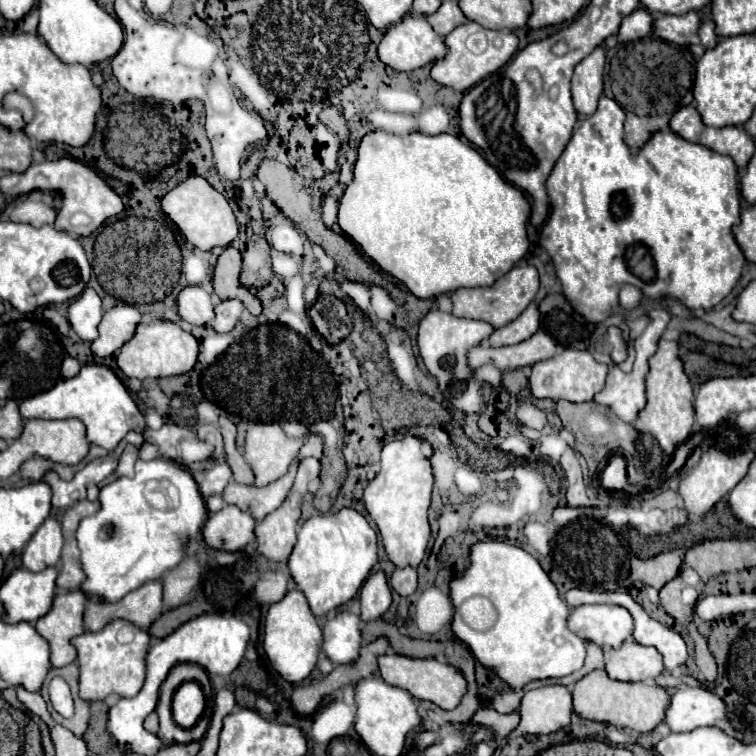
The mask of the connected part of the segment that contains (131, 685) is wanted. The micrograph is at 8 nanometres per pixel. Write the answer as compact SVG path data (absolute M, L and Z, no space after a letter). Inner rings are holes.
M116 619L108 623L102 631L98 633L82 633L76 639L72 639L72 645L78 651L78 667L80 667L80 697L84 701L100 701L106 699L108 695L116 693L120 697L134 697L140 687L144 685L144 671L146 671L146 653L150 647L150 635L148 631ZM126 627L130 629L130 639L122 643L118 639L120 629Z

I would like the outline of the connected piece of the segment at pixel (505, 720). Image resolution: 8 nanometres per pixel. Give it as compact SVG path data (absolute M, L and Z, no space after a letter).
M482 707L474 713L472 717L474 723L478 725L486 725L496 739L506 739L518 725L520 715L518 713L510 713L510 715L502 715L498 711L494 711L492 707Z

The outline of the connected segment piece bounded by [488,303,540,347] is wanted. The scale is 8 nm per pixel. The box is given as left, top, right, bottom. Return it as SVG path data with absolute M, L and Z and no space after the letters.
M530 303L518 319L514 319L512 323L494 329L494 333L490 335L488 343L492 347L504 347L504 345L516 345L528 337L532 337L538 329L540 329L540 313L538 313L538 305Z

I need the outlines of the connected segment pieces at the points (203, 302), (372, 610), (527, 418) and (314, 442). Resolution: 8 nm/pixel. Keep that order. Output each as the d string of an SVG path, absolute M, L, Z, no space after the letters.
M188 285L178 293L178 315L190 325L208 325L214 319L210 293L202 287Z
M382 571L372 573L360 589L360 609L362 621L374 621L382 617L392 603L392 591L388 587L386 575Z
M520 407L518 409L518 419L520 419L520 423L524 423L524 425L528 425L532 429L538 429L538 431L548 423L546 413L536 409L536 407Z
M304 437L304 445L302 445L302 451L300 451L300 457L316 457L320 459L322 457L322 437Z

